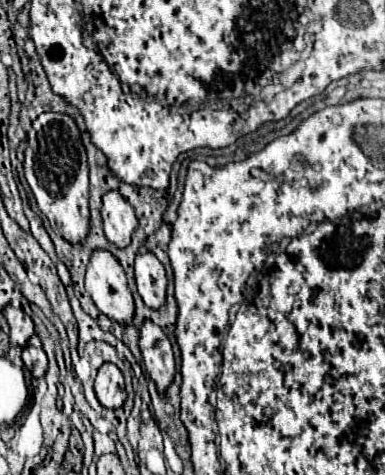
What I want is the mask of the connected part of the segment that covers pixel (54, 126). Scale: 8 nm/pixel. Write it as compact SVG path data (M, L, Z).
M63 113L39 115L29 131L25 149L25 179L37 199L41 213L47 215L51 229L67 243L81 247L89 235L89 169L79 129Z

